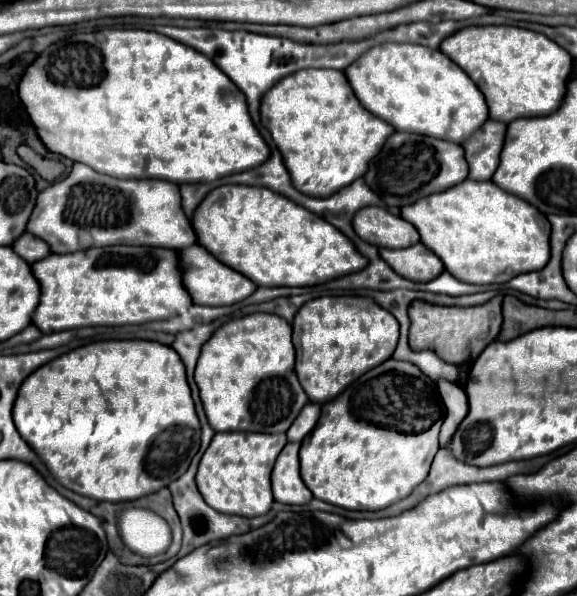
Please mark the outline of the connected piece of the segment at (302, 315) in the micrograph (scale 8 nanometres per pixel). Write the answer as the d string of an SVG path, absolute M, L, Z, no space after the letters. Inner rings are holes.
M322 296L306 302L294 316L295 371L298 380L312 402L324 404L336 398L352 380L358 380L364 372L376 368L392 356L398 342L398 320L380 304L366 296Z

